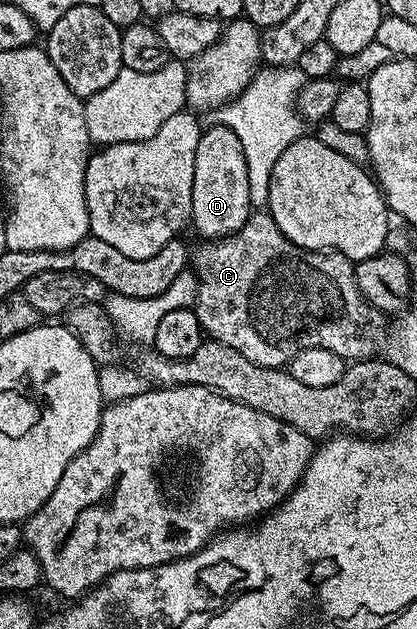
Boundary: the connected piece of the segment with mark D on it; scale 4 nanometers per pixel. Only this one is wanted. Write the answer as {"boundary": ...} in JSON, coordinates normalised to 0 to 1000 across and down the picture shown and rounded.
{"boundary":[[[523,194],[511,196],[511,203],[492,202],[465,245],[458,361],[470,361],[492,383],[528,382],[576,366],[607,335],[600,283],[590,283],[590,245],[580,245],[571,213]]]}

